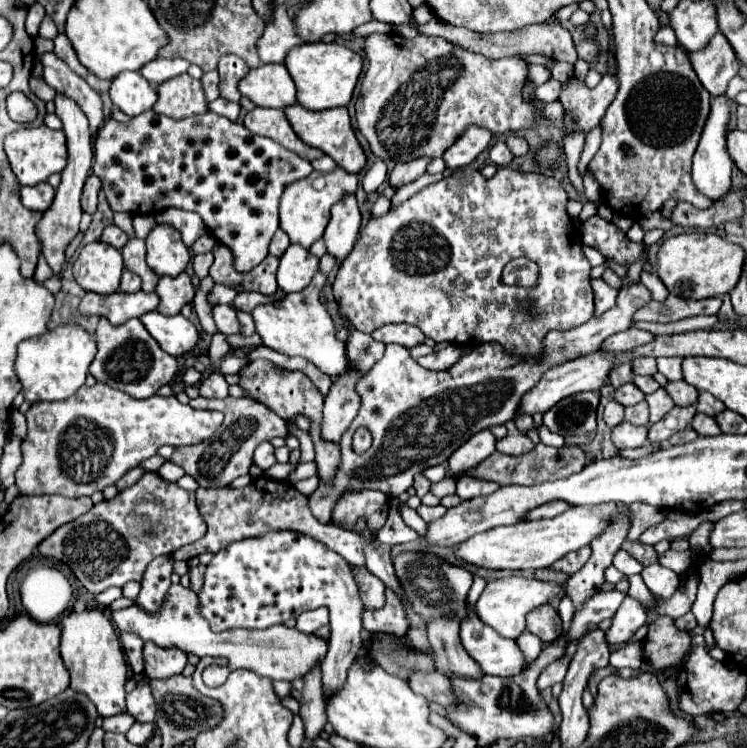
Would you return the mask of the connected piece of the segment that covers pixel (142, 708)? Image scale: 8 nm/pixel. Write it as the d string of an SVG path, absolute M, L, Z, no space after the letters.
M140 683L132 693L126 695L126 711L136 717L140 723L150 723L156 717L154 697L150 693L148 683Z

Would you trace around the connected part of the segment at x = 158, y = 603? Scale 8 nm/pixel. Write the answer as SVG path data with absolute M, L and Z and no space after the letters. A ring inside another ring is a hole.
M156 557L144 573L142 589L136 597L136 607L144 609L146 613L156 613L162 607L162 601L170 589L170 575L172 575L174 559L168 557Z

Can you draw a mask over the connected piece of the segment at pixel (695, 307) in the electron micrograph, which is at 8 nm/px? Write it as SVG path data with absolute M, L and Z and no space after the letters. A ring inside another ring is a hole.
M668 295L668 299L662 303L650 301L650 305L644 305L640 311L635 312L633 319L636 322L670 323L686 317L696 317L696 315L716 315L720 305L722 305L720 297L692 301L692 299Z

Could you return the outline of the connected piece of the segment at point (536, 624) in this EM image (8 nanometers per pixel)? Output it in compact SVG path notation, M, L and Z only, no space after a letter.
M548 603L548 605L540 605L532 613L528 613L528 617L526 617L526 629L530 633L534 633L536 637L540 637L542 641L550 643L550 641L560 637L560 633L562 633L562 621L560 621L558 611Z

